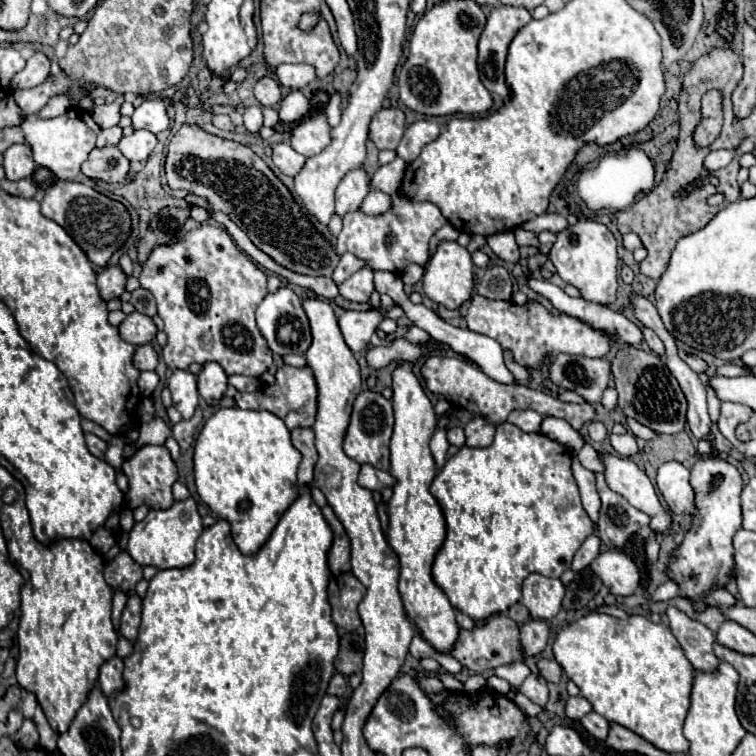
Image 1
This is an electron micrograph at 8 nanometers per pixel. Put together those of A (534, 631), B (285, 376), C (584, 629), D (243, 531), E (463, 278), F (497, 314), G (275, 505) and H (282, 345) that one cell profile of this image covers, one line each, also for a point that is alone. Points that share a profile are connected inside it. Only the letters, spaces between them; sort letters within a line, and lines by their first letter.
A
B
C
D G
E
F
H

